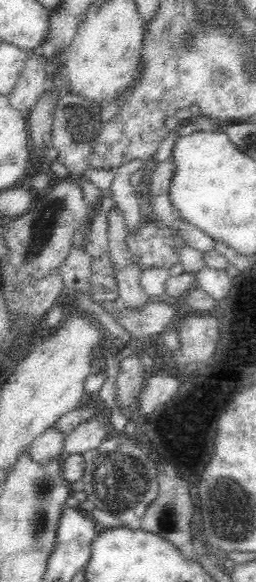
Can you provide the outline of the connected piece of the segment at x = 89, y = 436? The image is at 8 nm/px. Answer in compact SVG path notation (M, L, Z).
M95 418L77 425L64 439L63 456L96 449L112 433L111 427Z

